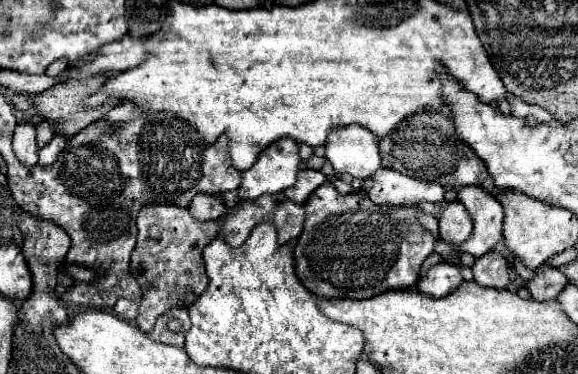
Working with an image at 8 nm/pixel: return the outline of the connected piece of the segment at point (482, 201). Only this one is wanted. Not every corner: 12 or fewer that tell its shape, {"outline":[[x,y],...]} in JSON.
{"outline":[[483,187],[457,197],[473,221],[457,249],[481,257],[503,239],[503,207]]}

